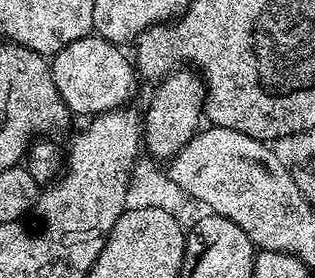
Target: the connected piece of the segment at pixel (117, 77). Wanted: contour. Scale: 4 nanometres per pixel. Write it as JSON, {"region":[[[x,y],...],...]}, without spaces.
{"region":[[[89,35],[77,42],[69,42],[60,52],[50,57],[53,82],[57,86],[57,94],[65,102],[65,106],[73,113],[79,112],[83,118],[101,112],[112,112],[114,108],[122,108],[135,92],[137,73],[132,61],[123,57],[124,49],[118,44],[110,44],[101,36]]]}

